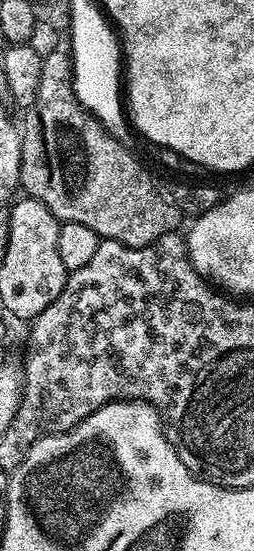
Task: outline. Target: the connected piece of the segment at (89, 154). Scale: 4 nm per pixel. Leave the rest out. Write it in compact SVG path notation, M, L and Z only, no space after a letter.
M58 49L48 55L43 56L43 64L41 65L41 85L37 85L37 97L33 101L33 105L26 108L27 115L21 119L21 169L19 170L19 182L22 190L26 192L30 198L41 201L53 212L55 218L64 223L76 223L77 225L89 225L89 229L93 229L99 234L100 240L112 239L118 243L123 243L126 247L147 247L150 243L156 243L162 235L172 234L176 230L175 227L181 220L181 212L170 198L163 199L161 192L155 188L155 183L151 180L151 175L135 160L135 151L130 147L121 145L107 132L102 124L87 111L85 105L78 100L77 93L74 91L72 83L72 58L66 50Z

